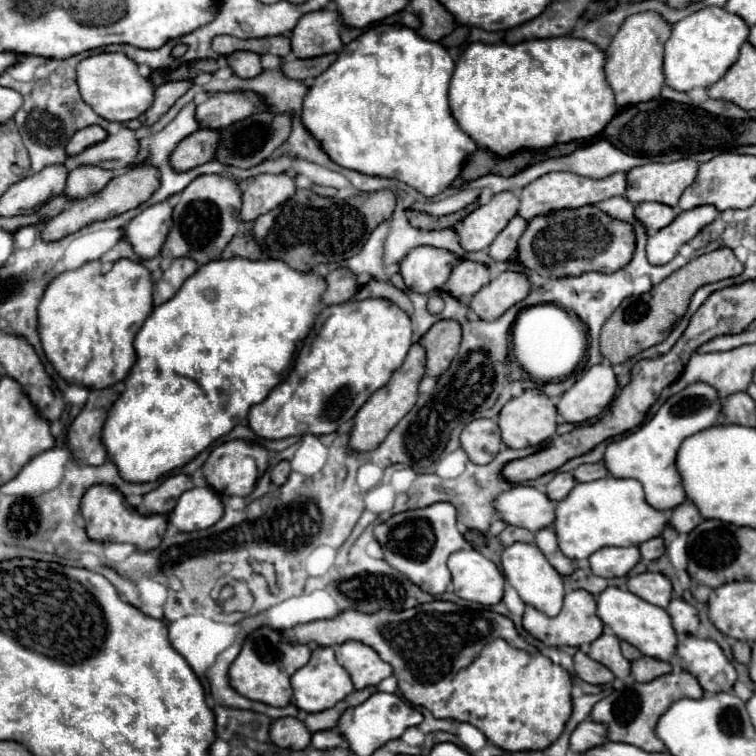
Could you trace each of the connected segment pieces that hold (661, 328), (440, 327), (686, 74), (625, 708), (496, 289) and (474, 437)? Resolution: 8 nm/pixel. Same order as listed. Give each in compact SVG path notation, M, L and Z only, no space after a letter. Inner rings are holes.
M721 247L721 249L715 249L711 253L705 253L693 261L689 261L685 267L671 273L659 285L653 285L651 291L647 291L639 297L627 297L601 329L601 355L611 365L617 365L617 363L625 363L627 359L639 355L641 351L645 351L649 347L661 343L663 339L667 339L667 335L677 325L677 321L685 315L687 305L699 287L727 279L727 277L737 277L741 273L743 273L743 263L735 257L735 253L731 249Z
M437 321L423 337L421 345L427 353L427 365L425 375L429 377L441 377L447 367L451 365L453 357L457 355L461 343L461 327L457 321Z
M705 7L673 25L671 37L665 43L663 75L665 85L675 91L691 91L697 87L709 87L719 81L725 71L737 61L739 47L747 41L749 29L741 17L727 13L723 7Z
M679 671L679 673L667 673L661 675L649 683L633 683L631 687L625 687L623 691L613 691L611 695L607 695L605 699L601 699L593 711L591 711L591 719L597 723L607 725L607 733L609 733L609 741L621 741L621 743L629 743L635 745L643 751L655 751L661 753L665 751L663 741L655 735L655 725L659 721L659 717L679 699L689 697L689 699L701 699L703 697L703 689L697 683L697 679L687 673L687 671Z
M505 271L493 277L485 287L481 287L481 291L471 297L469 309L483 321L495 321L517 301L525 299L529 291L531 283L525 275Z
M475 419L461 431L461 449L477 465L487 465L501 449L499 427L491 419Z

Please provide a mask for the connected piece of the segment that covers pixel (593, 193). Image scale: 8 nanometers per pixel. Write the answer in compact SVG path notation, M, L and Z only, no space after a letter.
M547 173L527 187L521 189L519 193L519 211L525 221L531 221L537 215L547 215L551 211L561 211L561 209L579 209L583 205L595 205L599 201L605 201L609 197L625 195L625 173L613 173L605 179L589 179L589 177L577 177L575 173Z

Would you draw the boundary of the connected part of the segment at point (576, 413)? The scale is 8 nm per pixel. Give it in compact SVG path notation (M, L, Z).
M611 365L591 367L577 383L561 395L557 413L565 423L583 423L597 417L615 397L617 381Z

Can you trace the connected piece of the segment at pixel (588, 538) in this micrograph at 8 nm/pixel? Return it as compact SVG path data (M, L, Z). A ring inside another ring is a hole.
M605 477L591 483L577 483L575 489L557 503L553 529L557 531L559 547L569 559L587 559L601 547L629 547L641 545L657 535L667 525L663 511L653 509L643 495L643 487L635 479Z

